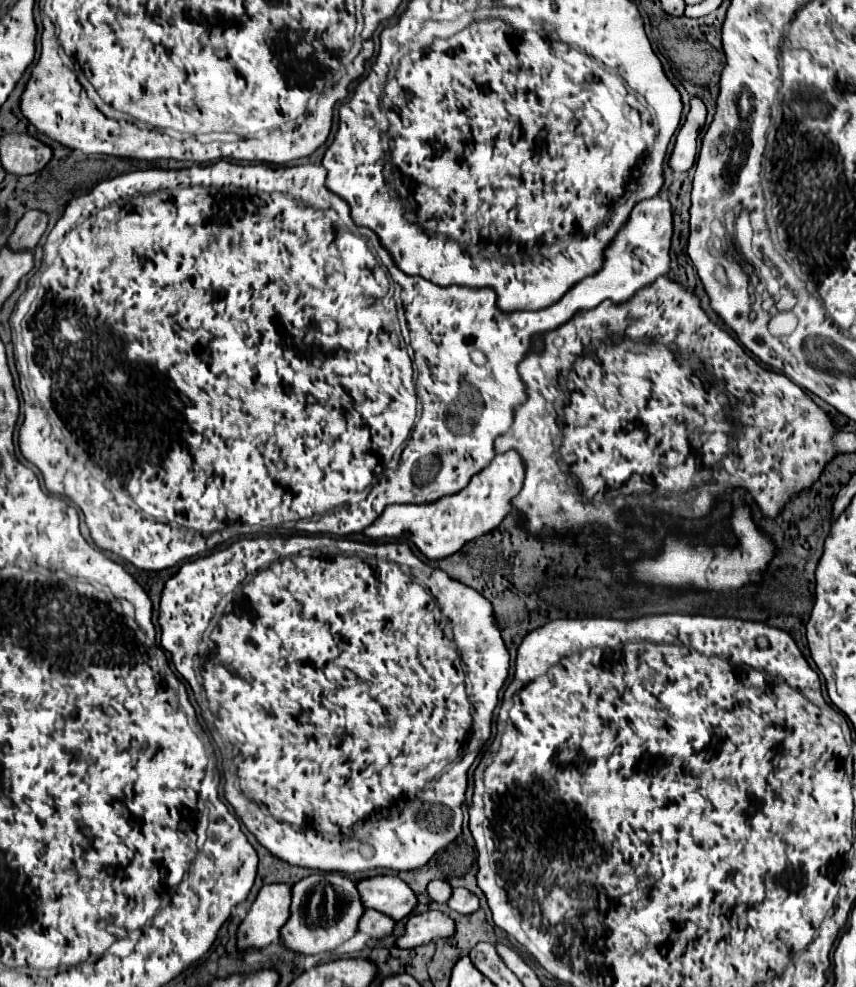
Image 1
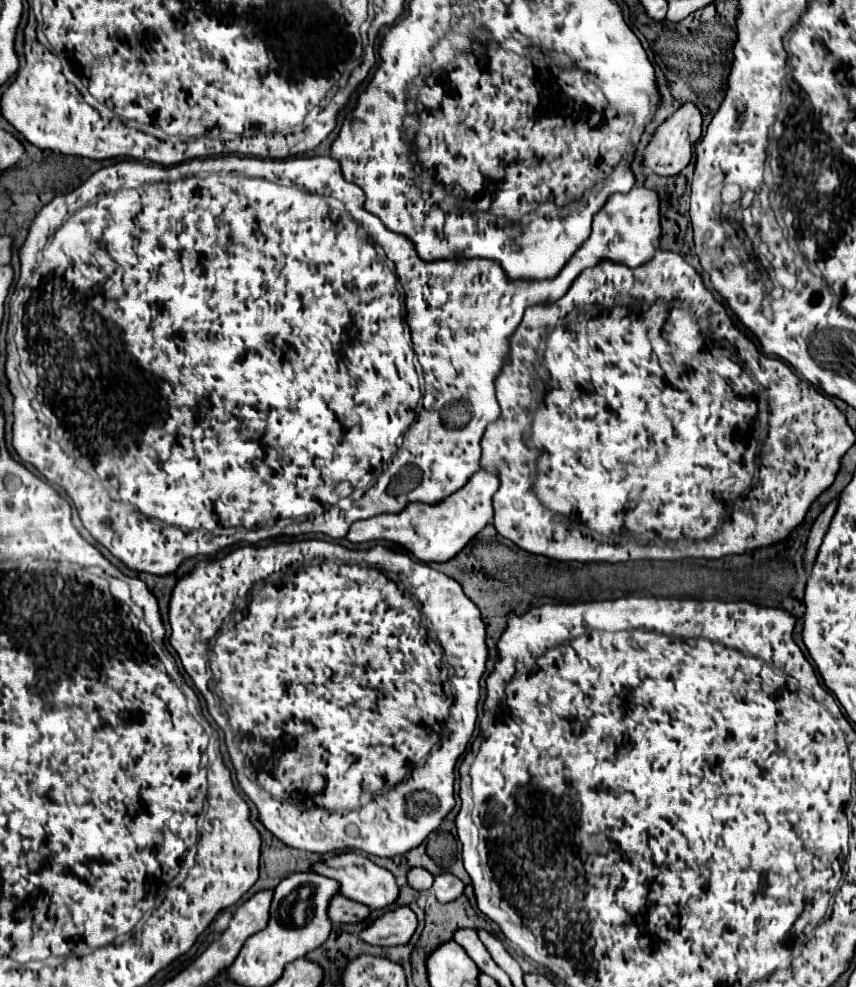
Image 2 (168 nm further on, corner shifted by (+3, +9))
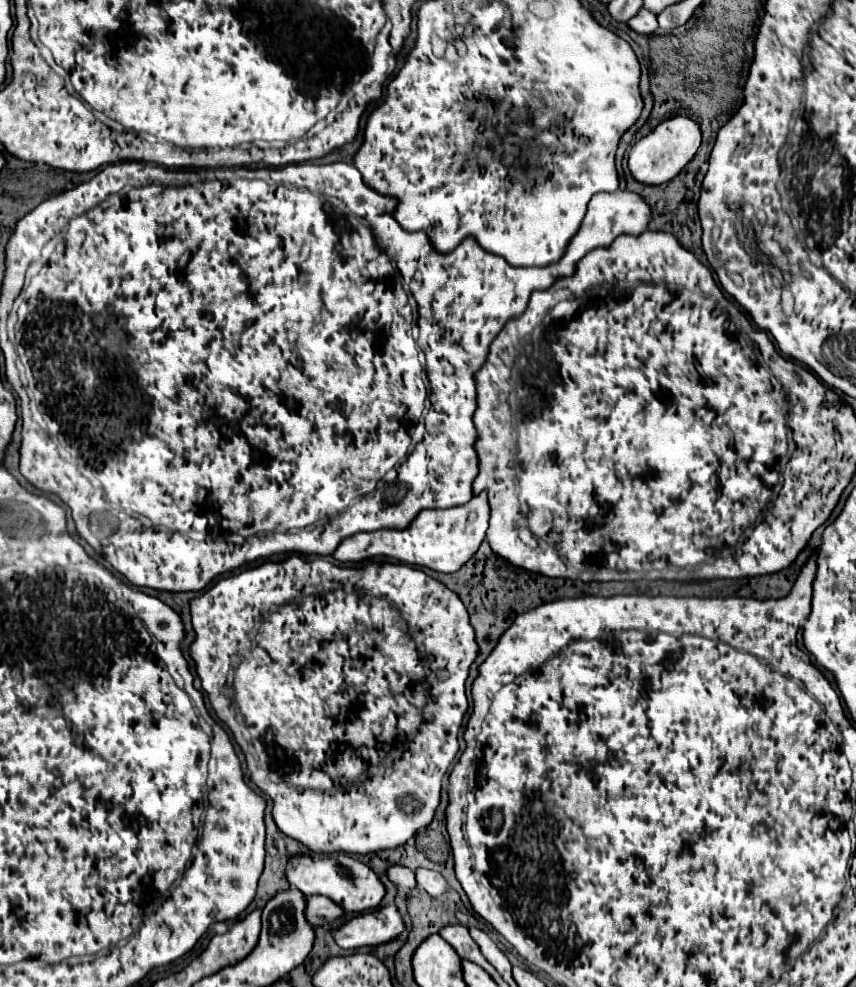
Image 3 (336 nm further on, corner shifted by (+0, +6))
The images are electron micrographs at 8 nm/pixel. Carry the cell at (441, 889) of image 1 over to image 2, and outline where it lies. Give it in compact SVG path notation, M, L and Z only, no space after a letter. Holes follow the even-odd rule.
M413 868L407 874L407 882L415 890L429 890L433 886L433 880L435 880L435 876L425 868Z

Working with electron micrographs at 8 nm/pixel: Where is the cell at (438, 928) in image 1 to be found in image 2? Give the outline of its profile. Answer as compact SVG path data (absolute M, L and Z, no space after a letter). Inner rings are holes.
M401 906L395 912L387 912L377 918L361 938L375 946L399 946L407 944L417 928L417 916L409 906Z

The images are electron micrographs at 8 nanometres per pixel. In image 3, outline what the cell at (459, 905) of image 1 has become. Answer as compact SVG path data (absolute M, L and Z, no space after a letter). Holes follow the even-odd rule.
M418 867L418 869L414 869L414 873L416 873L418 887L422 887L432 897L442 895L446 891L446 887L448 887L446 881L444 881L444 877L438 871L430 871L430 869Z

